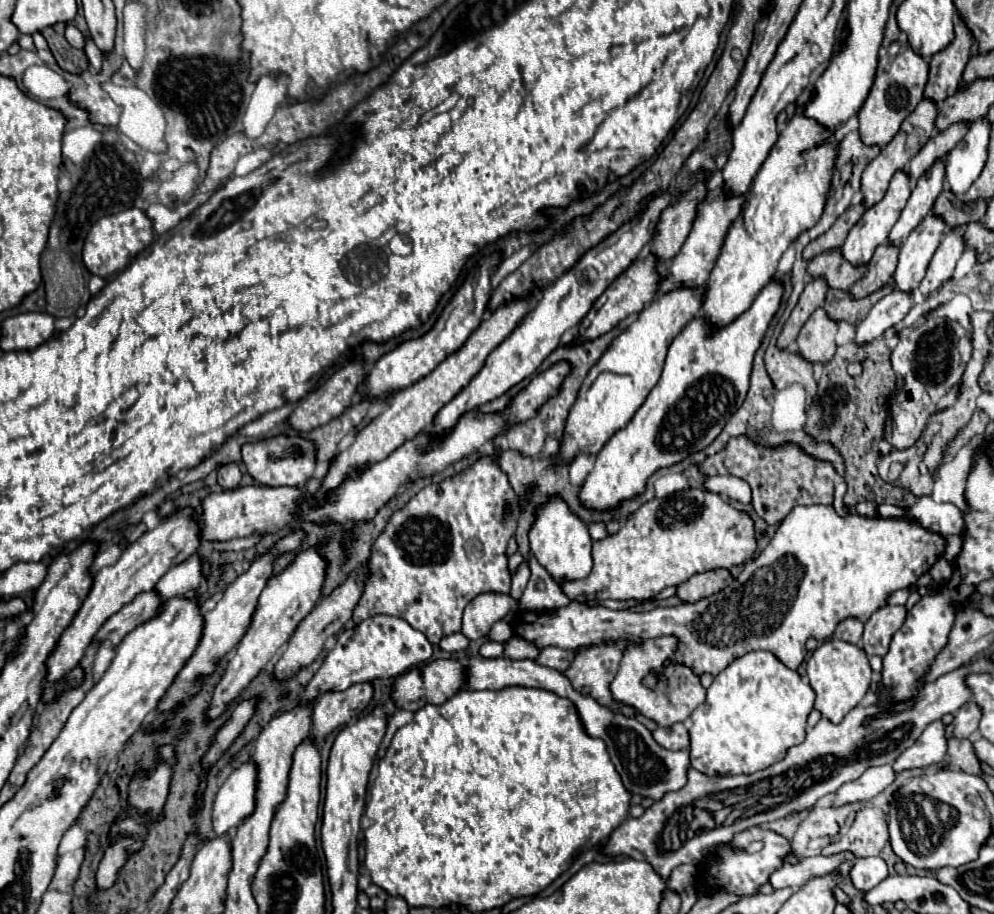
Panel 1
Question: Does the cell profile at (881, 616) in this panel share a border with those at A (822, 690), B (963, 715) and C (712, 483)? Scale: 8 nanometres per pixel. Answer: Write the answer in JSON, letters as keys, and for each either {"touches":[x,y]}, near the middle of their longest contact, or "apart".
{"A":{"touches":[864,651]},"B":"apart","C":"apart"}

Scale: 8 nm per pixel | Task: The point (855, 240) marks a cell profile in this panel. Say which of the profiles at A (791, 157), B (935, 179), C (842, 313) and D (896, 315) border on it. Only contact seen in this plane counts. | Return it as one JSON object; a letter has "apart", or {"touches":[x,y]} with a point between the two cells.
{"A":"apart","B":{"touches":[901,211]},"C":"apart","D":"apart"}

